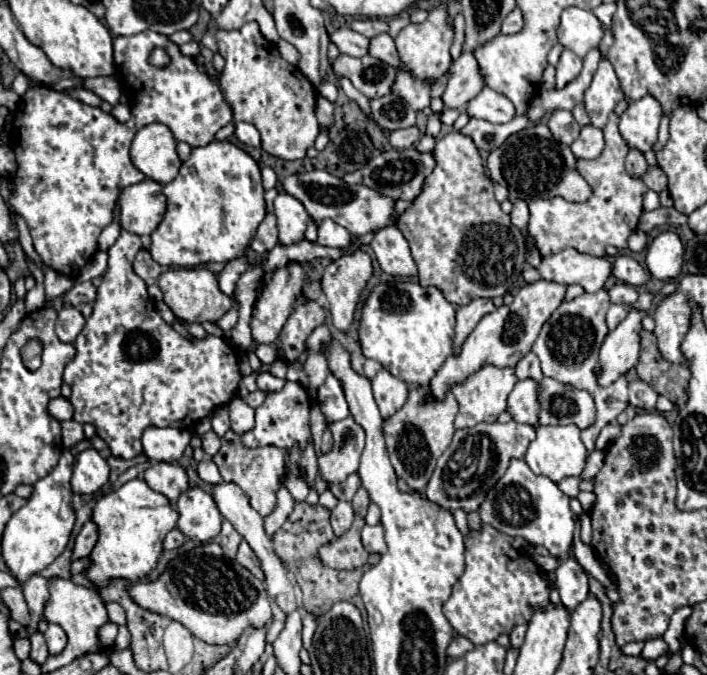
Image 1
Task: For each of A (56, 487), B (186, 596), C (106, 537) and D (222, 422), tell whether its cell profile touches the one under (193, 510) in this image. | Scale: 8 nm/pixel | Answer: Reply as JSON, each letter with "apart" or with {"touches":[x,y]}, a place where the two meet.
{"A":"apart","B":{"touches":[205,542]},"C":{"touches":[178,515]},"D":"apart"}

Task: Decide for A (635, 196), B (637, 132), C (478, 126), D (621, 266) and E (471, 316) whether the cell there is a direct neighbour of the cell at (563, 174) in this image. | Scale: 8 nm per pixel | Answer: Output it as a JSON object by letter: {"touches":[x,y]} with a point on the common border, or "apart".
{"A":{"touches":[566,199]},"B":"apart","C":{"touches":[508,137]},"D":"apart","E":"apart"}

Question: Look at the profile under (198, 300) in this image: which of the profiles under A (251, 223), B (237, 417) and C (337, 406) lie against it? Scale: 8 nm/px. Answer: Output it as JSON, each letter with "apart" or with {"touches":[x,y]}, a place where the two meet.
{"A":{"touches":[189,267]},"B":"apart","C":"apart"}

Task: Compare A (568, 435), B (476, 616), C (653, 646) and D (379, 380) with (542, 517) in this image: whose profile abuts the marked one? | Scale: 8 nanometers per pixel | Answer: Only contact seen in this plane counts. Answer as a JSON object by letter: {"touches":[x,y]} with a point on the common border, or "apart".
{"A":{"touches":[538,474]},"B":{"touches":[498,530]},"C":"apart","D":"apart"}

